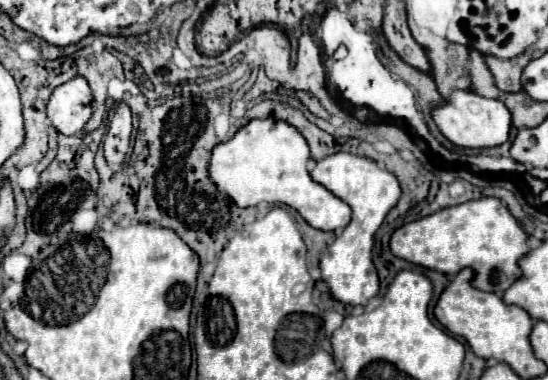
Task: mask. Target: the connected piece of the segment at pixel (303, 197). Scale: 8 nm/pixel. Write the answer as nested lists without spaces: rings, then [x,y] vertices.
[[[274,117],[254,119],[242,127],[230,141],[214,147],[210,161],[210,179],[236,205],[250,207],[260,203],[284,203],[296,209],[312,227],[322,231],[344,229],[350,223],[350,205],[332,191],[312,181],[308,171],[310,147],[304,135],[288,121]]]

